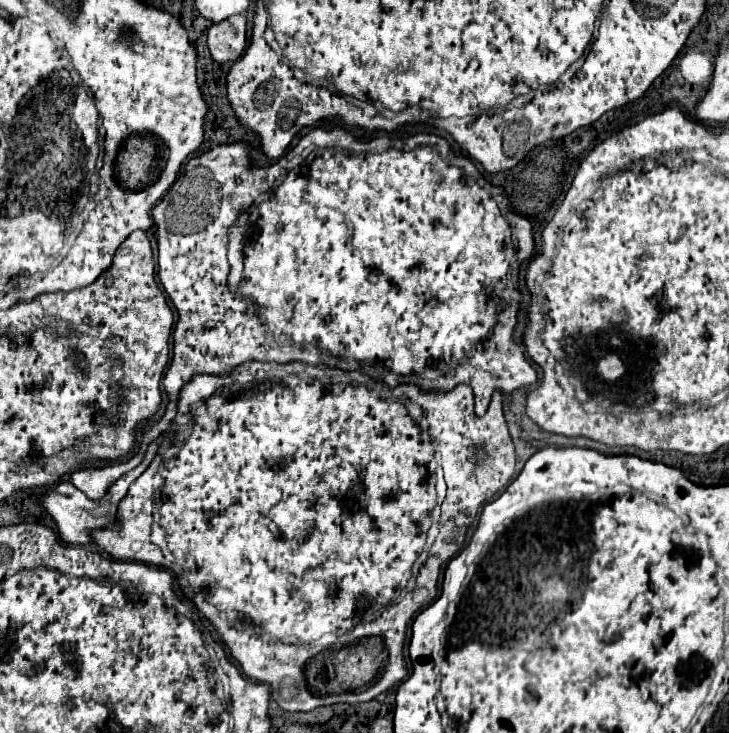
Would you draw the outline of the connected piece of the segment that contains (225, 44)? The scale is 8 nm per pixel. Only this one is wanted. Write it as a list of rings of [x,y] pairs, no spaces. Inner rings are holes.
[[[232,16],[208,30],[208,50],[216,62],[232,62],[246,48],[246,18]]]

